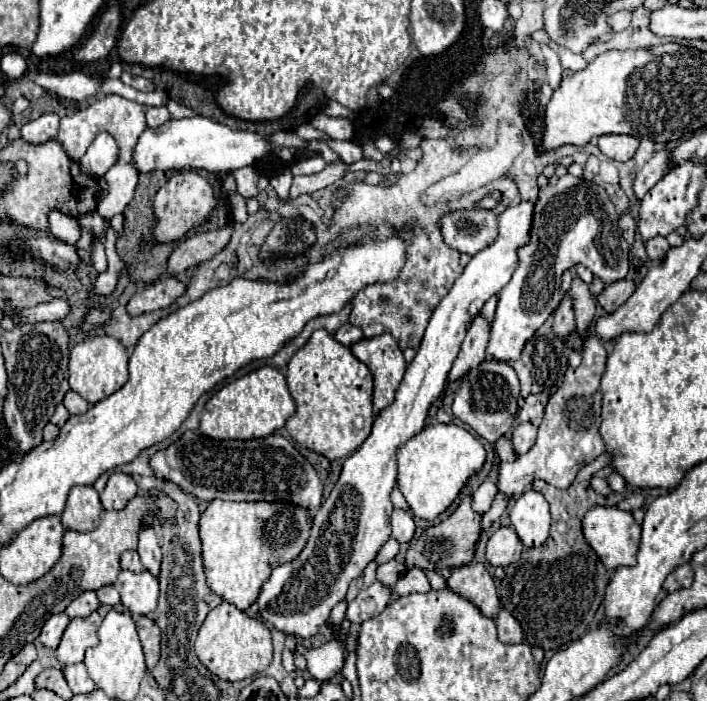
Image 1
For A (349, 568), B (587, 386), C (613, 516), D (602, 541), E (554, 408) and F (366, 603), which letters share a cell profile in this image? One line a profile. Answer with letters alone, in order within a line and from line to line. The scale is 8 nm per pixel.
A
B E
C D
F

